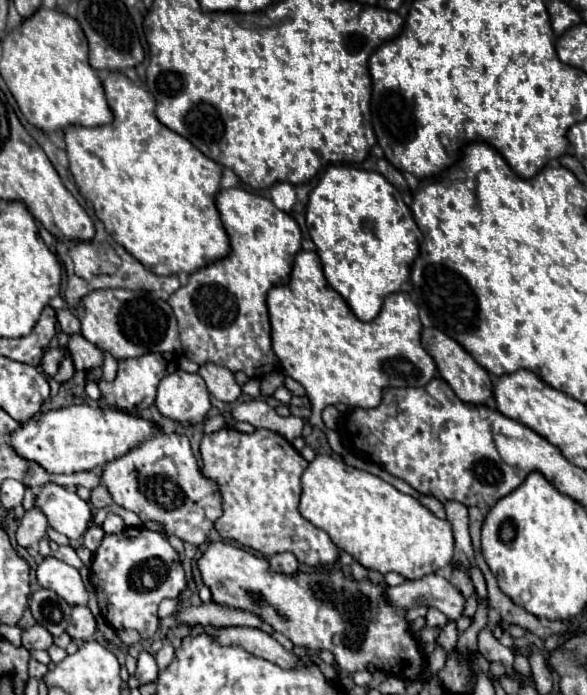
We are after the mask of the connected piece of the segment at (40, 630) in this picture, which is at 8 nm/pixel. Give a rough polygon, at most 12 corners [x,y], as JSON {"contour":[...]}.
{"contour":[[34,624],[24,630],[22,644],[28,650],[48,650],[52,634]]}

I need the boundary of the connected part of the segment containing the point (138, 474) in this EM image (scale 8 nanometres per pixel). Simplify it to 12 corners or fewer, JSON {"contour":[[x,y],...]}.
{"contour":[[184,434],[104,466],[114,502],[204,546],[218,484]]}

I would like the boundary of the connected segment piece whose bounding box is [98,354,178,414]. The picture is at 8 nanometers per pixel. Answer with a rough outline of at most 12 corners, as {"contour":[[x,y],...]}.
{"contour":[[172,354],[122,360],[100,380],[108,406],[136,414],[154,404],[158,382],[178,368]]}

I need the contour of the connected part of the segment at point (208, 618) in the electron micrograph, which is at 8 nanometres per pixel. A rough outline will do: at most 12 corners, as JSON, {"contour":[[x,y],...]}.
{"contour":[[214,602],[180,610],[178,622],[192,626],[252,626],[250,612]]}

